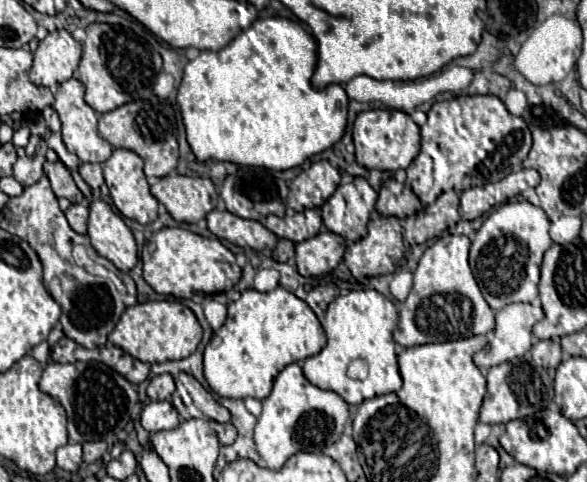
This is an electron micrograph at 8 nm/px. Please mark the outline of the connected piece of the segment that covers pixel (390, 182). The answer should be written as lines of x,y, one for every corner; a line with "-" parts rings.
390,178
382,184
376,210
381,216
398,216
399,219
415,214
419,209
418,198
410,188

